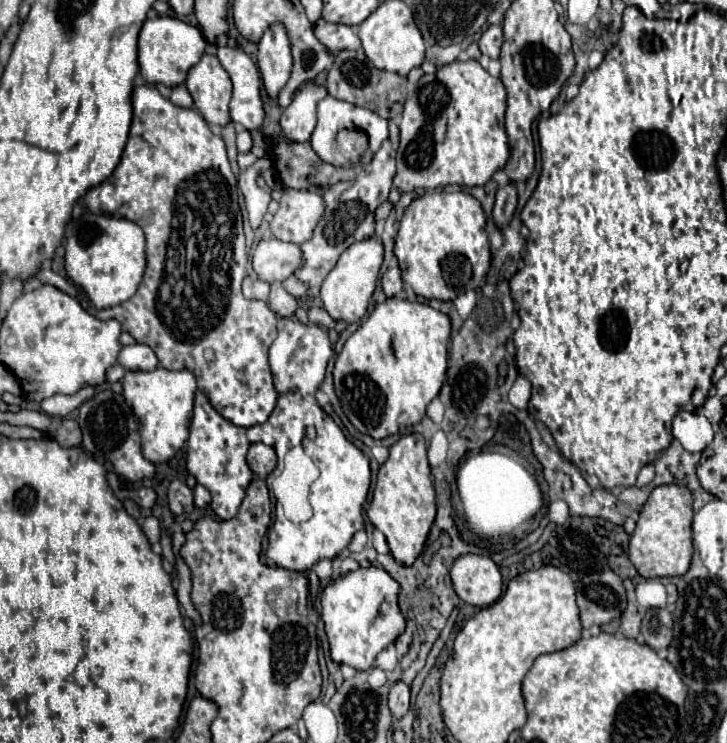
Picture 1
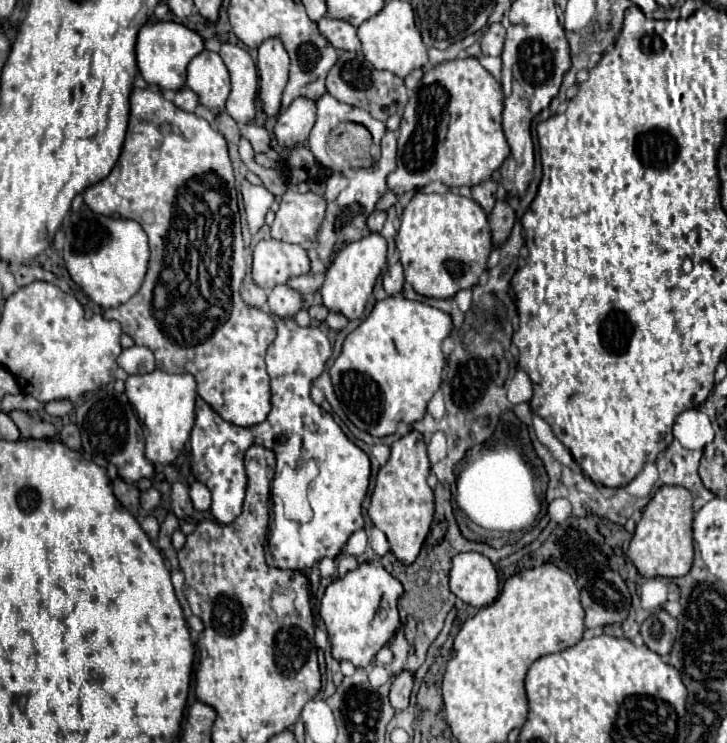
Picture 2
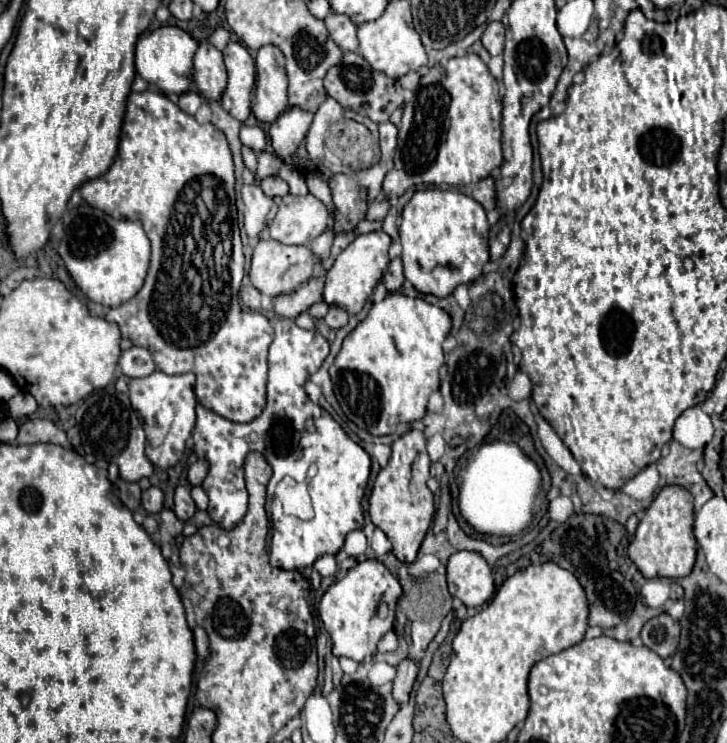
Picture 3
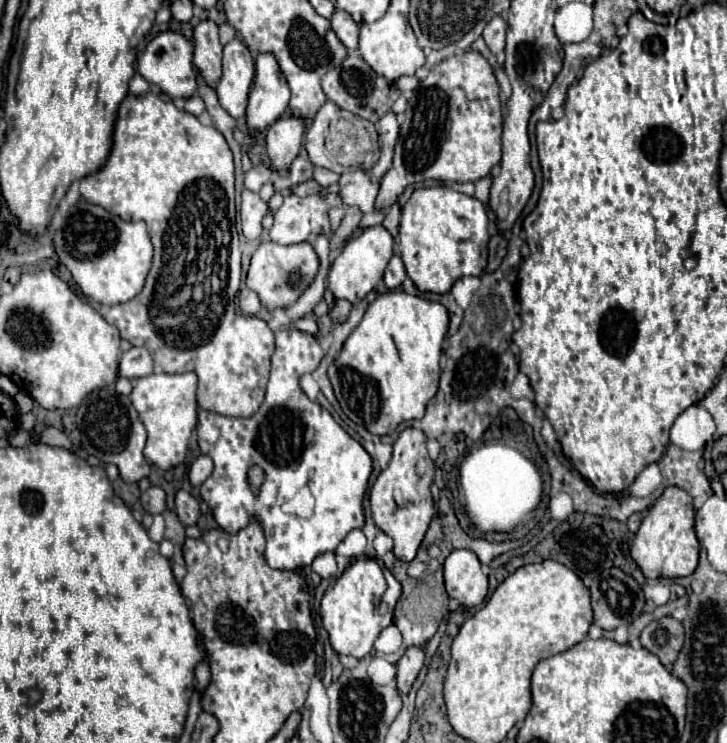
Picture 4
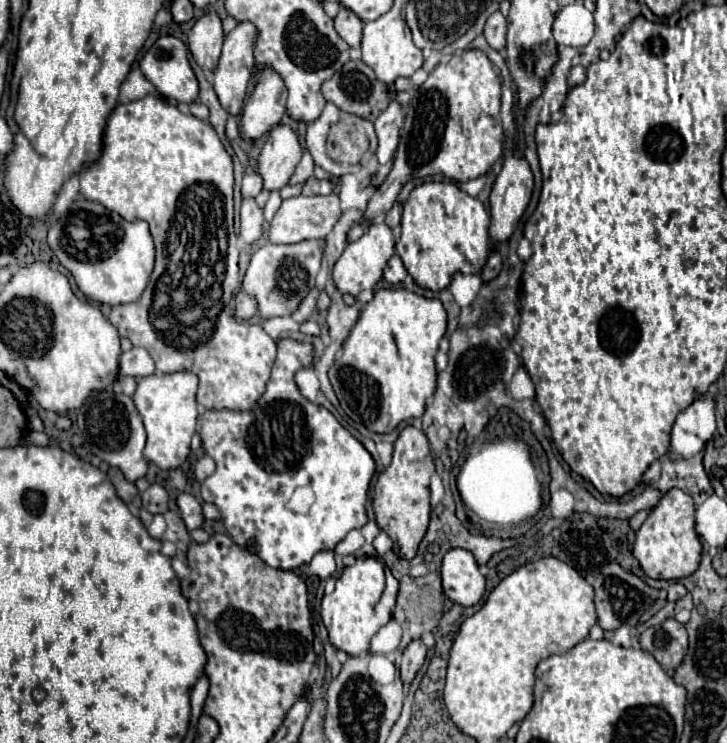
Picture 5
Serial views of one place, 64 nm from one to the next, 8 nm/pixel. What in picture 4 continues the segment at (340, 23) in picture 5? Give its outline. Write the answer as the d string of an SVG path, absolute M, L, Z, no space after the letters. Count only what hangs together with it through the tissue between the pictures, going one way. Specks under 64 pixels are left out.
M336 10L330 22L332 22L332 30L342 40L342 44L348 50L356 50L358 48L358 30L360 30L360 26L352 20L352 16L344 10Z

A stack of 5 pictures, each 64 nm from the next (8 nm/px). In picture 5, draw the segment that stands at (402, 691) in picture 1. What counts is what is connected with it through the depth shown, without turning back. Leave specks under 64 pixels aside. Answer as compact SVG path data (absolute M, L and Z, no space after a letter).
M418 638L418 640L412 640L408 646L406 646L406 650L404 650L404 654L402 654L402 658L400 658L400 674L402 674L402 682L404 682L404 686L408 686L412 680L414 680L414 676L416 676L416 672L420 670L420 666L424 664L424 660L426 660L426 646L424 646L424 642Z

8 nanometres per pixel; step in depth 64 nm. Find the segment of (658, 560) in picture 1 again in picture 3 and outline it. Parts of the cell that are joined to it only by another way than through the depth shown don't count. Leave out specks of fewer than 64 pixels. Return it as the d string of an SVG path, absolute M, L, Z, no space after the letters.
M664 486L640 520L634 540L628 546L628 556L644 578L682 578L694 568L696 546L692 494L682 486Z

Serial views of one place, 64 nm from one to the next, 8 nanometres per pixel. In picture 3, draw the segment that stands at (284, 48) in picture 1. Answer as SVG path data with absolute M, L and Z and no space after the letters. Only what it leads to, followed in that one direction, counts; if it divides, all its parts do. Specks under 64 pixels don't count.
M262 46L256 54L256 90L250 104L254 118L260 124L274 122L288 108L286 98L288 98L288 78L284 70L284 56L276 46Z

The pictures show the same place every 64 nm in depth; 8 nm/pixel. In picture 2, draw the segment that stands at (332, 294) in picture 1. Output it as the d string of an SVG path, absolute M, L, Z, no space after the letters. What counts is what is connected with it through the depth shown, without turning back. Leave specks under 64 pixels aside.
M372 232L356 242L350 242L334 260L334 264L326 272L326 280L320 288L322 302L328 310L340 312L350 320L356 320L364 314L366 300L372 294L376 278L380 276L386 264L386 238L378 232Z

